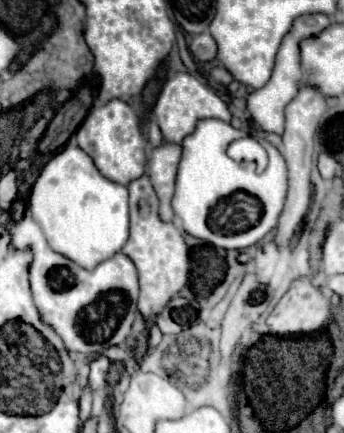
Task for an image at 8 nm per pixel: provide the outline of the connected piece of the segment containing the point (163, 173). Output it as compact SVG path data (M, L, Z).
M168 142L154 148L150 154L148 176L150 176L150 182L152 182L158 198L160 198L160 216L166 222L174 220L170 200L174 194L174 180L176 180L176 170L178 170L180 158L182 158L182 146L168 144Z

